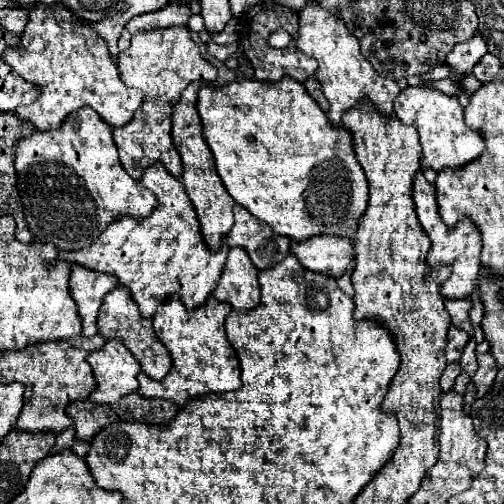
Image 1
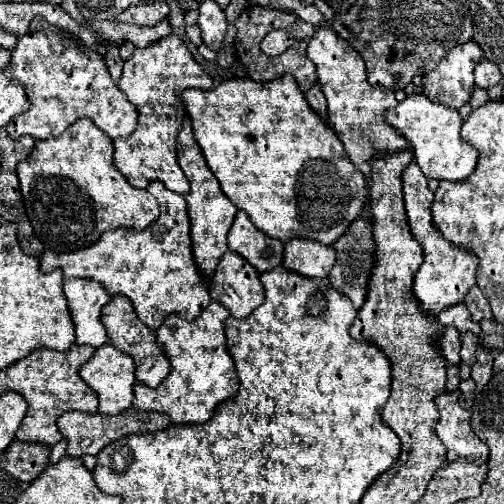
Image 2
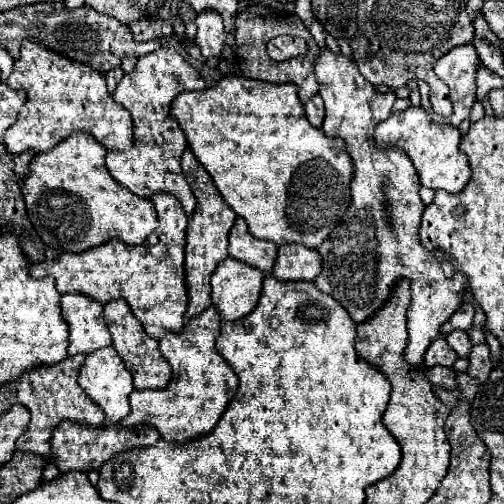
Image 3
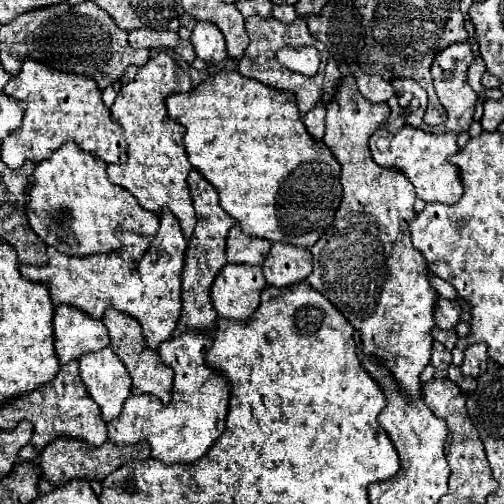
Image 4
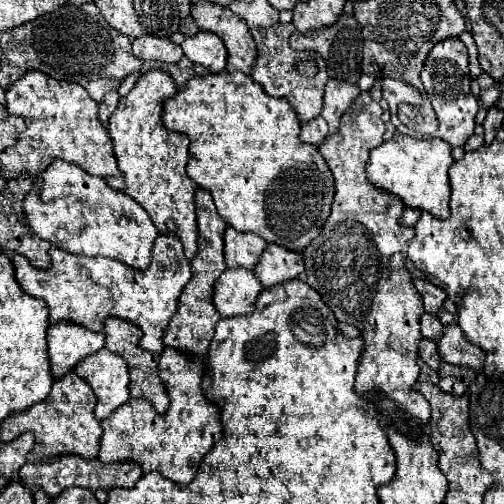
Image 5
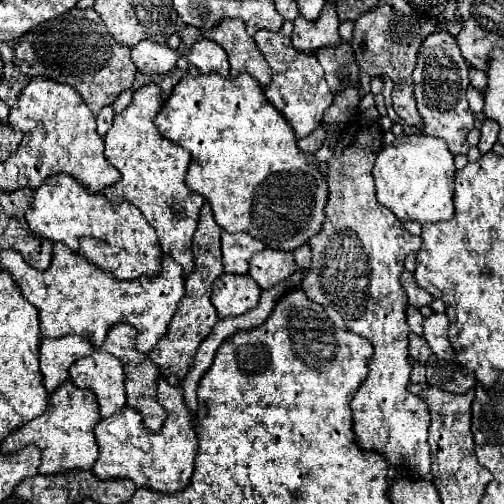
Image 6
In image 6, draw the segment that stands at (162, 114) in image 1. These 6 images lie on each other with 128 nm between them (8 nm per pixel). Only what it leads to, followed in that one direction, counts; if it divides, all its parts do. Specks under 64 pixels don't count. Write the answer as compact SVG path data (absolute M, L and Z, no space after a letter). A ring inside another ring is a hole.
M148 84L134 92L130 106L114 116L114 124L104 138L106 160L120 170L122 180L108 186L104 196L108 200L122 198L136 206L158 234L160 248L166 256L182 266L184 276L194 268L192 262L192 236L200 220L200 208L206 202L200 194L194 194L184 184L184 176L190 164L190 152L182 146L166 140L154 126L154 118L162 108L160 88Z

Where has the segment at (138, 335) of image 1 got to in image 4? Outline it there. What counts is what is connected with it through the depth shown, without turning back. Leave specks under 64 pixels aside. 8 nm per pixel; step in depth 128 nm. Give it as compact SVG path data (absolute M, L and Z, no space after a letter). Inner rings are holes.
M108 308L104 312L102 322L106 324L106 328L110 332L110 348L120 356L120 360L124 362L124 366L132 378L132 394L152 394L152 396L160 398L164 404L168 404L170 394L172 394L172 378L174 378L172 368L164 366L158 352L154 352L146 346L140 324L132 316L116 312L114 308Z

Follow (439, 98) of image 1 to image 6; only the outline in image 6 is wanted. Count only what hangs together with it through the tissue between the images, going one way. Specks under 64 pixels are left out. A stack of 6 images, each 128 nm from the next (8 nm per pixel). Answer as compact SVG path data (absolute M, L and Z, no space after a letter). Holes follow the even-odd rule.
M404 134L396 138L390 146L384 146L372 170L376 182L376 198L382 206L394 212L400 222L444 222L454 216L454 156L448 152L444 140Z

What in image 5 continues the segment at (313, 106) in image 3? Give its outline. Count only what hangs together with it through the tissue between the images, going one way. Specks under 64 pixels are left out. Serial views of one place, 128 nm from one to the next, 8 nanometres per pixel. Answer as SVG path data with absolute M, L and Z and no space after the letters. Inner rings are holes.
M318 116L318 118L314 118L312 122L302 124L300 140L306 142L306 144L318 146L318 144L326 138L326 134L328 134L328 124L326 124L326 120L324 120L322 116Z

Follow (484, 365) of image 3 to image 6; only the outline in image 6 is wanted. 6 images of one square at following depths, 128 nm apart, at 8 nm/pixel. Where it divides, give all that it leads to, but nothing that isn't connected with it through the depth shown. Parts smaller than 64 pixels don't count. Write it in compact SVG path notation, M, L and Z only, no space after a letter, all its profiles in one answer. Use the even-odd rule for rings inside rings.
M432 314L424 320L424 338L432 352L442 360L454 360L454 350L448 340L448 324L446 314Z

